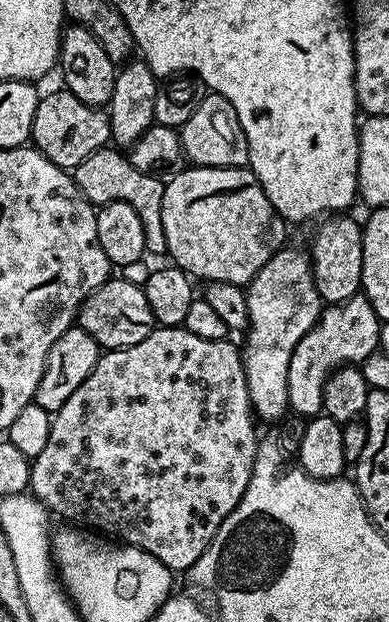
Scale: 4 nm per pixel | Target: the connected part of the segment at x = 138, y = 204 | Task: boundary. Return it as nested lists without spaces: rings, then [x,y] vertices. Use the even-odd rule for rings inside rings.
[[[107,146],[88,154],[84,162],[72,172],[74,181],[82,192],[84,199],[89,200],[95,206],[110,203],[111,200],[123,200],[140,214],[140,222],[144,222],[144,234],[146,235],[146,251],[166,252],[166,239],[164,238],[164,218],[162,217],[162,190],[163,181],[156,176],[149,176],[136,166],[132,166],[129,155],[123,154],[117,147]]]

